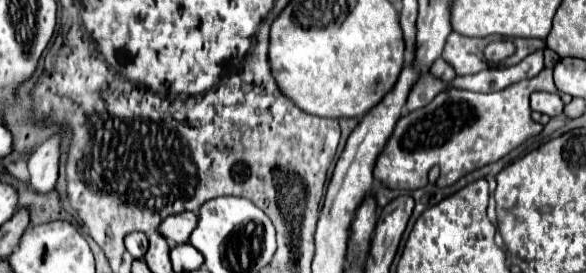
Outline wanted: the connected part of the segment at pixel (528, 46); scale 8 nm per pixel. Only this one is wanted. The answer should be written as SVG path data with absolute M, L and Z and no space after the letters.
M513 39L513 43L515 43L517 51L511 57L511 65L519 63L521 59L525 59L527 55L531 55L537 49L545 49L545 41L541 41L541 39Z

